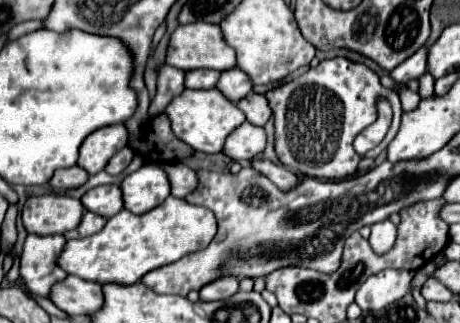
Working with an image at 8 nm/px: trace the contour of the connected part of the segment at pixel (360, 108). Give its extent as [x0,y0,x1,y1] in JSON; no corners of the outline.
[265,58,403,180]

